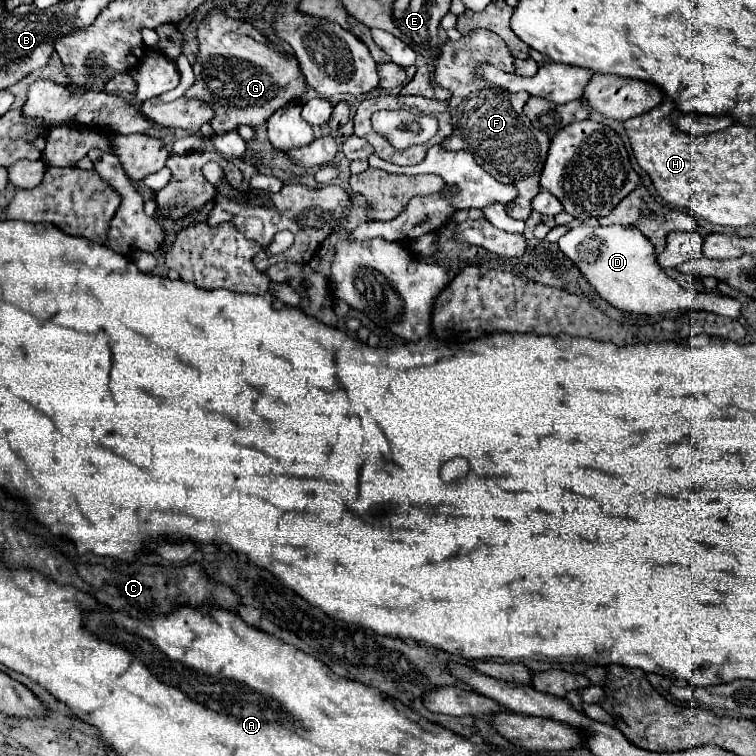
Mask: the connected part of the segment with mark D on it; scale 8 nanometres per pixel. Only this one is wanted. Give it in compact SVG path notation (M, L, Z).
M578 225L558 239L558 247L588 277L600 297L622 311L656 315L674 309L704 309L730 319L736 319L740 315L738 299L716 293L688 293L674 279L670 279L656 263L652 243L634 225Z

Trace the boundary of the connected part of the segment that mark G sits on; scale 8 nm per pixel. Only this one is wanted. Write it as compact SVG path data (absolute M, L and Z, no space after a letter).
M212 9L204 23L198 27L198 61L192 65L196 81L186 91L186 97L198 97L214 109L210 127L216 133L226 133L238 125L256 127L264 123L276 109L288 101L300 97L306 89L304 75L298 61L284 53L270 49L266 43L258 43L252 37L226 31L227 15Z

